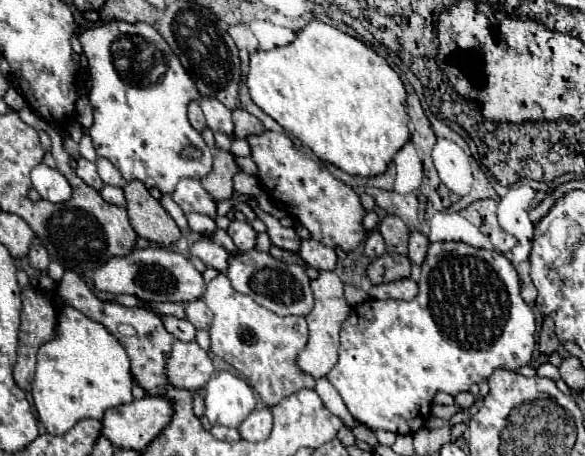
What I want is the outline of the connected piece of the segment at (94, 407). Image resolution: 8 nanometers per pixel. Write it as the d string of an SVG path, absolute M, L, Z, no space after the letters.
M65 304L59 310L55 336L45 342L37 354L33 378L33 402L39 420L53 436L69 432L79 420L101 420L105 410L133 402L131 362L119 340L99 322L87 318L77 308Z

